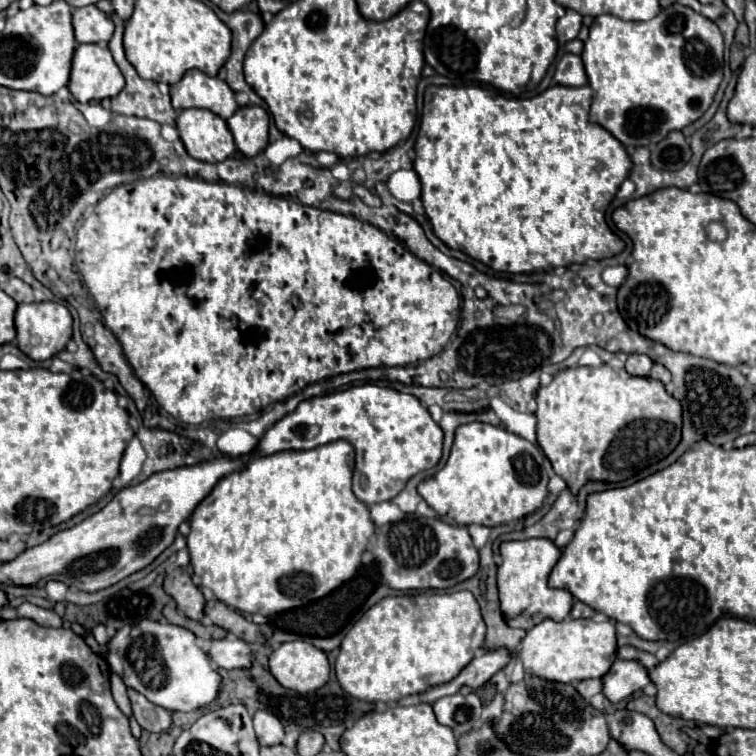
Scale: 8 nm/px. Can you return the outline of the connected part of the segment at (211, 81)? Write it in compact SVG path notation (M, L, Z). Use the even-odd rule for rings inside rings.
M191 69L183 79L171 85L171 99L175 111L179 109L209 109L221 119L229 119L237 111L235 93L219 77L209 77L199 69Z

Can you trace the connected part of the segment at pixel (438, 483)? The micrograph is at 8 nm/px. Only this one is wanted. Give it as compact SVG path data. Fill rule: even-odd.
M473 421L473 423L461 425L455 431L453 449L445 467L439 469L433 477L421 481L417 491L427 501L429 507L433 507L441 517L447 517L457 525L477 523L477 525L495 527L501 523L519 521L525 515L531 515L533 511L537 511L547 497L547 481L549 481L547 459L535 443L529 443L527 439L513 435L503 427Z

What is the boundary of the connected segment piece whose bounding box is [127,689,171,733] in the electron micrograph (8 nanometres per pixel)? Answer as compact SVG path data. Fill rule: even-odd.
M127 689L127 693L129 693L129 699L131 699L133 715L137 717L139 725L143 729L147 729L149 733L161 733L161 731L169 729L171 713L167 709L153 705L141 693L137 693L135 689Z

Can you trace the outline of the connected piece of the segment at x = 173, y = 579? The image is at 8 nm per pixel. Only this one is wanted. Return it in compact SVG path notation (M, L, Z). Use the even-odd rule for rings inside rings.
M175 569L175 571L167 573L163 587L165 587L165 591L175 599L177 609L179 609L181 613L185 613L189 619L201 621L201 619L205 617L205 613L203 613L203 609L205 609L203 593L201 593L199 587L191 581L189 571Z

